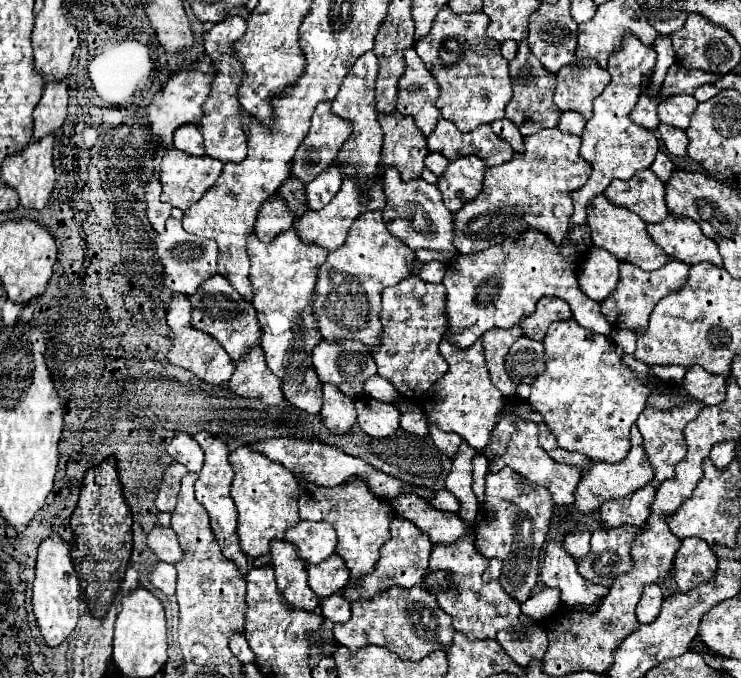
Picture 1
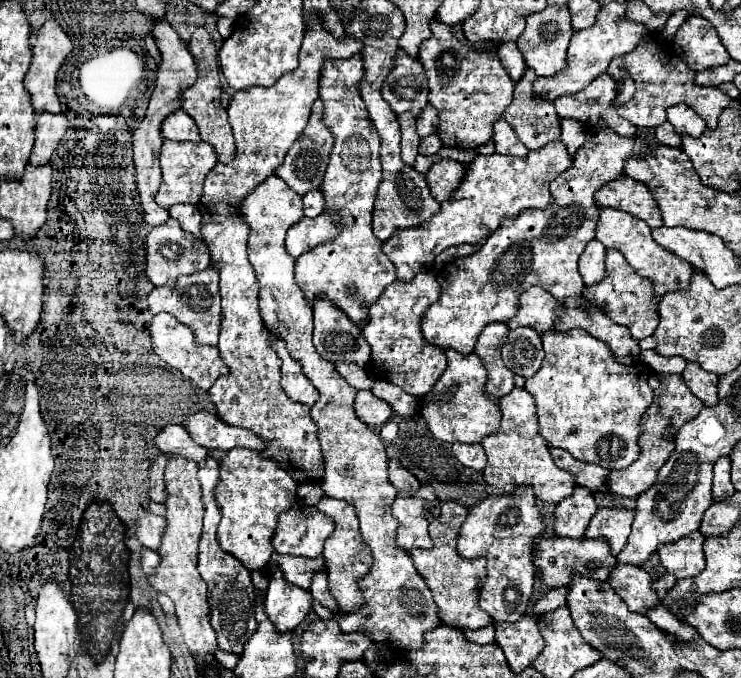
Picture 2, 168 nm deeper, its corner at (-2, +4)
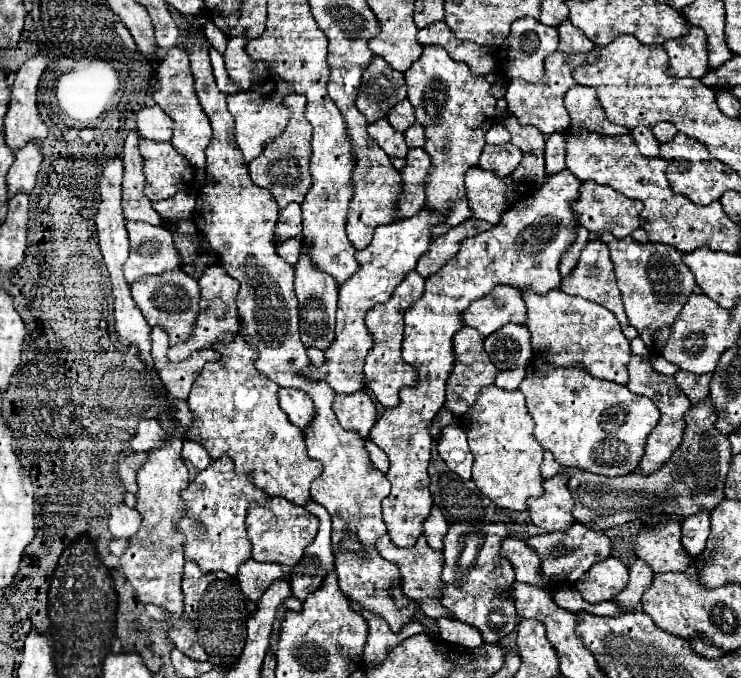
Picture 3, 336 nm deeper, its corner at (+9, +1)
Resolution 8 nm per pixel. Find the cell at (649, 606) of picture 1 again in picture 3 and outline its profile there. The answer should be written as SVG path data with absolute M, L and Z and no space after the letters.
M608 557L588 569L578 581L576 589L582 593L584 601L588 603L600 603L610 601L616 593L620 593L628 583L628 569L626 565L616 559Z

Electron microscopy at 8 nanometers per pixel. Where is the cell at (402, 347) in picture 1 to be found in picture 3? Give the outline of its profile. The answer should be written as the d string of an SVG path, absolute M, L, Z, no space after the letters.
M410 271L404 277L404 281L396 287L390 301L372 307L366 315L366 327L368 327L368 333L372 335L372 341L374 341L374 349L366 357L366 365L364 365L366 387L374 393L374 397L384 407L396 407L400 401L400 397L398 397L400 389L412 387L416 383L414 367L402 359L402 329L404 329L404 311L414 301L418 301L422 293L424 293L424 279L420 277L418 271Z

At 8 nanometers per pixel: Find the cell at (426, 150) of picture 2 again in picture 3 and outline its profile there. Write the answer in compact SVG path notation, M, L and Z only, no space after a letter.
M412 123L412 127L408 127L408 131L404 131L406 137L406 145L408 147L422 147L424 145L424 127L420 127L420 123Z

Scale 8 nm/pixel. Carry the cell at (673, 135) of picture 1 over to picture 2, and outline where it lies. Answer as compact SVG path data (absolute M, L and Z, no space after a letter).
M669 122L661 124L655 128L655 136L663 146L673 146L673 148L681 148L681 136L675 132L675 128L671 128Z

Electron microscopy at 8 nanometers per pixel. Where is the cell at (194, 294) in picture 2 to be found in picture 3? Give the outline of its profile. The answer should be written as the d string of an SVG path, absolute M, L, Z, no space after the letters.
M166 271L164 275L146 275L144 279L138 279L136 283L130 283L132 297L138 303L138 307L144 313L144 319L150 327L164 327L168 333L170 345L176 345L180 341L188 341L196 323L196 315L200 311L200 287L196 279L180 271Z

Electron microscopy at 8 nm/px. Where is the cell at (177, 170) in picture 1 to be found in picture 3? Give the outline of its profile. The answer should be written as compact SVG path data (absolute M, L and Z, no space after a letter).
M140 139L138 147L144 159L144 195L150 201L168 199L176 191L194 189L194 167L182 153L172 147L172 143Z

